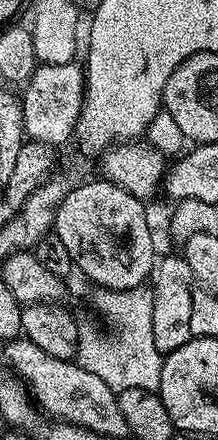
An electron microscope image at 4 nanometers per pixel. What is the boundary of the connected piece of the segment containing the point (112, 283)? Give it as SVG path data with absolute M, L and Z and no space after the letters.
M97 177L85 187L73 186L69 190L56 211L54 235L60 238L65 253L80 266L81 273L100 283L96 285L114 291L135 287L138 283L136 263L141 263L145 269L154 263L151 245L140 243L140 238L148 231L144 207L141 199L126 193L126 189Z

